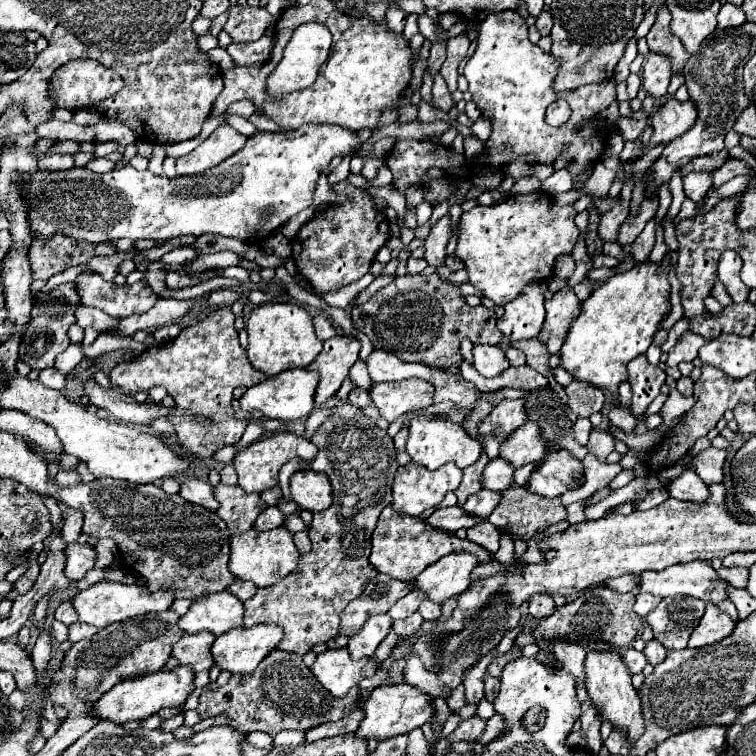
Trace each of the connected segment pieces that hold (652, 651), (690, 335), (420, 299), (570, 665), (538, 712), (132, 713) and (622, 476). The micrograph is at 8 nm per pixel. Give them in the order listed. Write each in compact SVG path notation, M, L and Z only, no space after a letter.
M650 640L650 642L646 642L644 654L646 654L646 658L648 658L648 664L656 666L656 664L664 662L664 658L666 658L668 650L666 650L666 648L664 648L660 642L656 642L656 640Z
M684 332L678 342L674 344L674 348L668 352L668 366L678 366L680 362L692 362L698 356L698 350L706 344L706 340L700 334L694 332Z
M438 274L432 276L396 276L386 288L380 288L368 302L354 306L352 324L358 332L364 332L374 348L388 350L404 362L424 362L428 366L460 366L460 340L468 336L474 344L498 344L502 340L496 328L496 312L486 306L468 306L460 296L458 288L450 284L438 284Z
M556 642L554 646L554 652L556 652L556 658L562 662L562 668L568 670L578 684L584 684L584 658L586 658L586 652L580 644L570 644L570 642Z
M540 706L530 708L530 710L526 712L524 720L526 720L526 728L528 728L530 732L538 732L538 730L546 724L546 710L540 708Z
M178 666L176 670L160 670L154 674L128 678L118 682L110 692L106 692L96 704L92 704L90 714L100 720L110 720L114 724L126 724L130 720L144 720L162 708L178 708L184 704L188 694L192 692L194 672L186 666Z
M628 469L628 470L622 470L609 484L610 488L612 488L612 491L625 486L628 484L631 480L634 479L634 470Z

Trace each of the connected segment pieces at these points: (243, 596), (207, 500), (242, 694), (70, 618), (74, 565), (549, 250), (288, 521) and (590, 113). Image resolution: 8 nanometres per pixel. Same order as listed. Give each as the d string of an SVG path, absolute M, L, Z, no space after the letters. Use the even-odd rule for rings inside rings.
M238 580L236 584L228 586L228 592L232 592L236 598L240 598L242 602L248 600L256 594L257 587L253 582Z
M184 478L184 482L180 484L180 496L208 510L216 510L218 506L218 502L212 496L212 484L198 480L198 478Z
M272 650L254 672L234 674L226 686L204 692L200 696L197 711L202 718L228 714L230 726L242 734L258 730L274 736L280 730L308 730L324 722L340 720L358 708L358 698L358 688L352 688L344 698L332 696L302 662L302 656L294 652Z
M64 600L64 602L56 608L54 618L60 620L60 622L64 622L66 626L72 624L72 622L76 622L76 610L74 610L74 606L72 606L72 600Z
M68 544L66 550L66 568L64 568L64 574L66 578L70 580L80 580L84 578L84 574L94 566L94 560L96 560L96 552L92 546L88 544Z
M542 191L511 193L498 206L478 205L463 213L454 254L464 262L470 284L502 306L514 300L524 286L550 280L556 258L574 252L580 236L574 218L574 204L556 206Z
M298 510L292 516L286 517L283 525L292 533L306 530L306 526L300 518L301 510Z
M504 10L490 14L490 20L482 22L478 48L468 60L463 75L469 83L468 91L472 100L482 110L482 118L490 120L492 124L492 134L486 140L490 168L498 170L520 156L548 156L548 160L542 164L552 164L558 156L564 156L572 158L566 170L574 180L572 190L578 190L582 188L578 182L594 168L608 144L608 136L604 140L604 130L588 122L616 102L616 82L604 80L562 92L562 98L572 108L572 116L566 124L554 128L544 122L544 114L546 108L558 98L558 94L552 90L552 78L558 74L558 68L560 58L544 52L528 40L528 26L524 18L514 10Z

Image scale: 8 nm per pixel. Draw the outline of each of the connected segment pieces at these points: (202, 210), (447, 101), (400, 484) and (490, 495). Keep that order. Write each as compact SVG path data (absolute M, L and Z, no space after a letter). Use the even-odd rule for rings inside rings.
M306 124L296 130L280 130L280 132L256 132L248 138L244 150L228 158L216 166L216 170L208 170L204 174L192 174L188 178L168 180L164 174L154 176L150 170L138 172L132 166L122 166L120 170L112 170L108 174L94 174L86 168L72 168L68 172L38 172L28 178L24 184L26 198L30 202L30 230L32 236L52 236L66 234L72 238L80 238L92 244L100 242L116 242L118 238L130 240L168 240L180 234L220 234L232 236L242 242L258 242L266 238L272 230L284 226L292 216L312 206L312 194L316 190L318 176L324 166L330 164L334 156L352 156L356 154L360 140L356 132L334 126L334 124Z
M434 74L434 86L432 86L432 104L444 112L448 112L454 104L450 92L448 92L448 86L444 82L444 78L440 74Z
M410 462L408 466L400 466L392 484L392 492L394 492L392 508L408 516L420 516L424 510L436 508L444 500L446 492L456 490L460 486L460 480L462 480L462 470L454 462L448 462L440 470L434 470L434 472L414 462Z
M480 490L476 494L472 494L460 508L474 516L474 518L488 518L492 514L492 510L496 508L496 502L500 500L500 494L498 492L492 492L492 490Z

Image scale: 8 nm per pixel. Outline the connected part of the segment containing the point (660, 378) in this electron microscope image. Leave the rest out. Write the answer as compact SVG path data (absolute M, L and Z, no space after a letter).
M646 354L636 356L628 364L628 374L630 374L630 386L632 386L632 406L630 410L634 412L636 418L644 416L644 410L648 404L660 394L660 386L666 380L664 370L658 366L652 366L646 358Z

